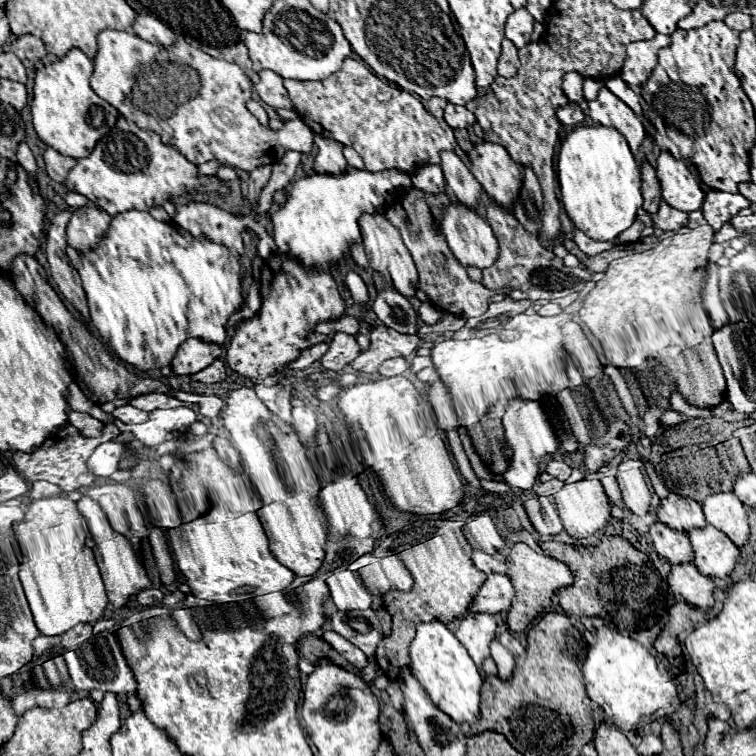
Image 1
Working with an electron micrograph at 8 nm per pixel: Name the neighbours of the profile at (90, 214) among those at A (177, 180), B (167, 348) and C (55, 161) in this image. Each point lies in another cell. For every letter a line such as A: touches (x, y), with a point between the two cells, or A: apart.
A: touches (101, 209)
B: touches (100, 238)
C: apart

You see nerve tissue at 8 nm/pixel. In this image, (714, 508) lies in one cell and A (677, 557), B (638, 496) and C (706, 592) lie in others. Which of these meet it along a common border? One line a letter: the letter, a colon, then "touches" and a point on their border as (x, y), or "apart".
A: apart
B: apart
C: apart

